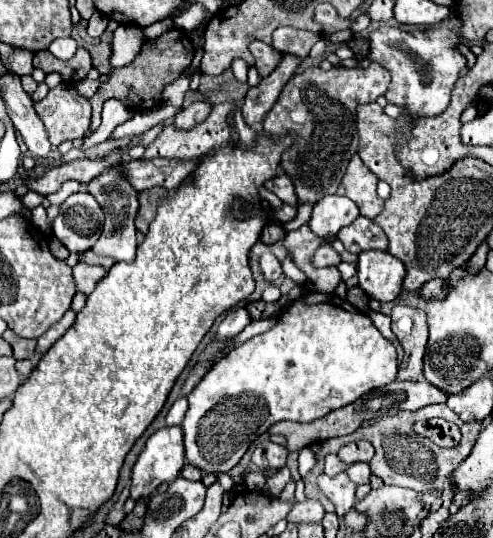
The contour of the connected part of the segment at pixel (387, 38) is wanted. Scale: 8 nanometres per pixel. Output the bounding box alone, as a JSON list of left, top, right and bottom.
[370,26,466,116]

